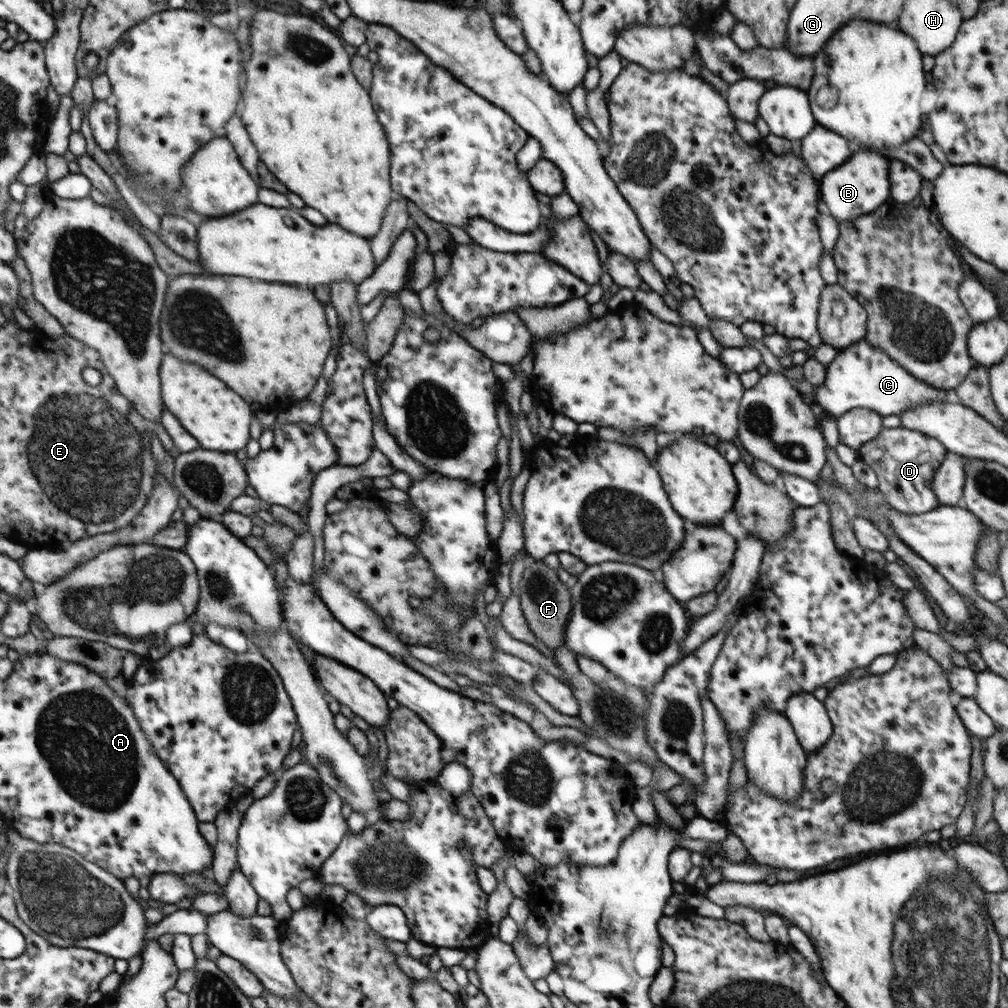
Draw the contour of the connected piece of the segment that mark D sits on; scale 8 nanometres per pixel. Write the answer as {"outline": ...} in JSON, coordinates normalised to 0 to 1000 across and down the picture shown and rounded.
{"outline":[[[896,424],[876,425],[869,435],[855,440],[851,446],[852,455],[867,465],[872,478],[870,484],[878,492],[882,503],[897,510],[915,510],[932,502],[930,492],[926,487],[926,477],[931,464],[938,456],[939,447],[939,444],[931,437]]]}

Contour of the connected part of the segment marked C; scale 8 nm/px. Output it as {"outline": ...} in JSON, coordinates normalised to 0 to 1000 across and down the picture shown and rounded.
{"outline":[[[859,335],[852,337],[850,340],[844,341],[841,345],[833,347],[829,355],[819,364],[819,377],[810,385],[806,391],[808,397],[818,408],[827,415],[839,412],[841,409],[849,407],[849,405],[859,405],[863,409],[869,409],[871,413],[893,413],[895,408],[899,409],[911,402],[921,402],[921,399],[938,399],[938,386],[927,385],[925,382],[919,381],[906,374],[903,369],[895,365],[887,356],[883,356],[875,346],[866,344]]]}

